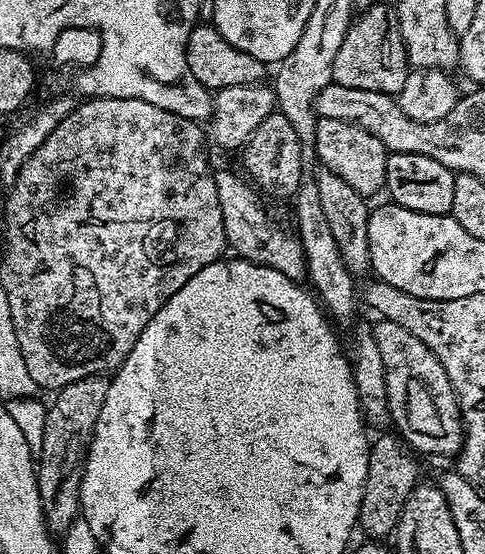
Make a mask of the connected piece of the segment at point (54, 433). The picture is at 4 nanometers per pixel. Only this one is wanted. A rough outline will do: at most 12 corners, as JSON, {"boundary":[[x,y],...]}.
{"boundary":[[110,379],[54,393],[37,440],[43,520],[80,517],[79,487]]}

